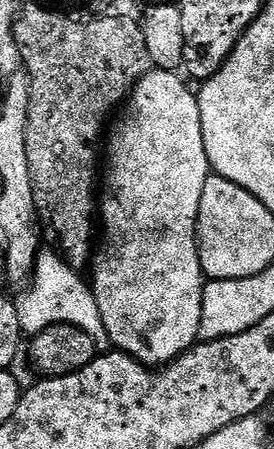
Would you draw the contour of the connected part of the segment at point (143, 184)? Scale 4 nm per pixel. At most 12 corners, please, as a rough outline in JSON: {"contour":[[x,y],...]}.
{"contour":[[153,68],[107,134],[92,294],[112,349],[197,344],[200,102]]}

